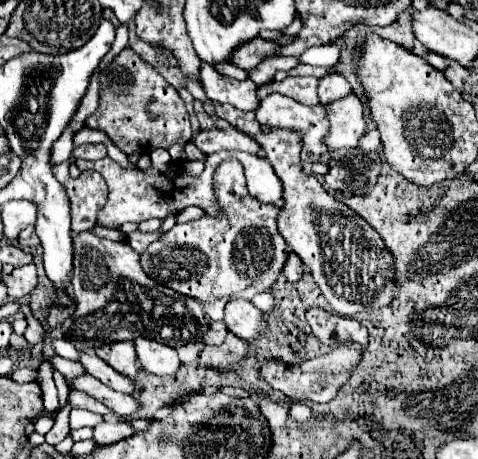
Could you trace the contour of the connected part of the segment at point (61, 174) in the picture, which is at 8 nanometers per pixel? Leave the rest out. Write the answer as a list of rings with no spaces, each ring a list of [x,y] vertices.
[[[68,162],[54,166],[52,172],[68,192],[70,210],[72,210],[72,232],[78,234],[94,228],[96,214],[102,210],[108,198],[108,188],[104,178],[94,170],[86,170],[78,178],[72,178],[68,174]]]

